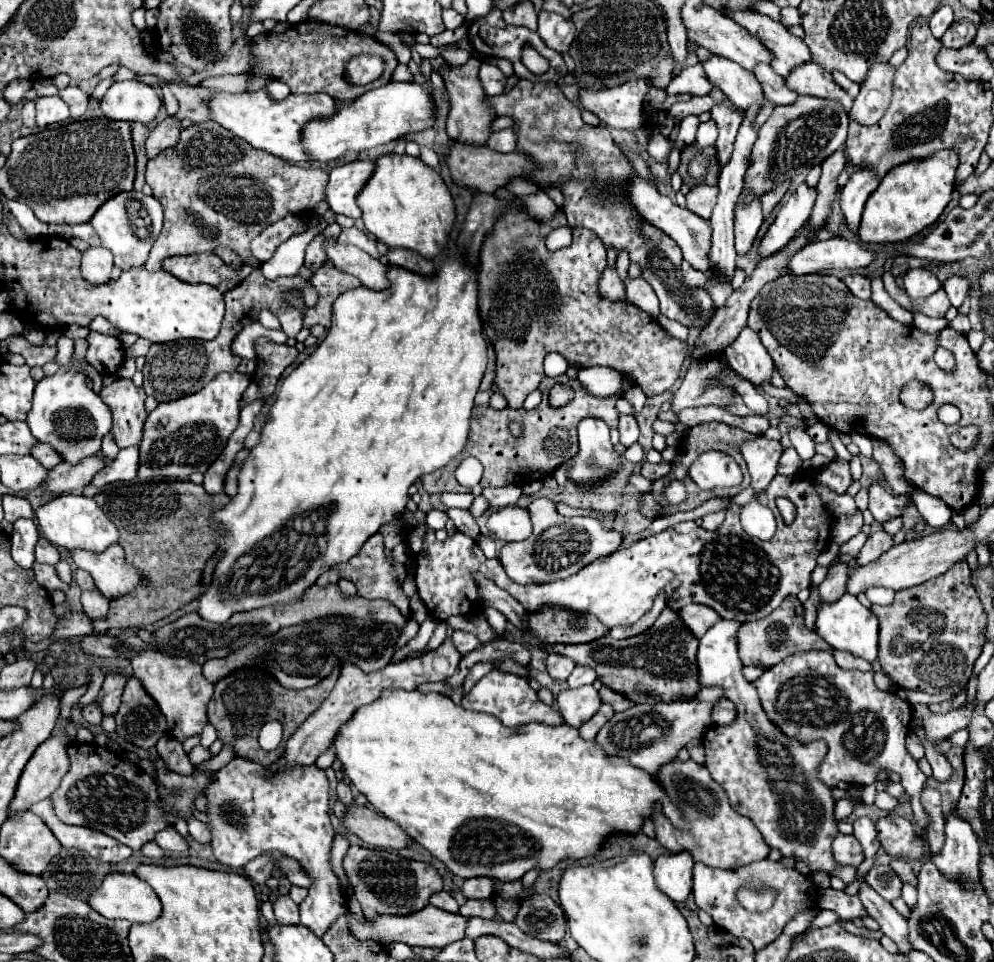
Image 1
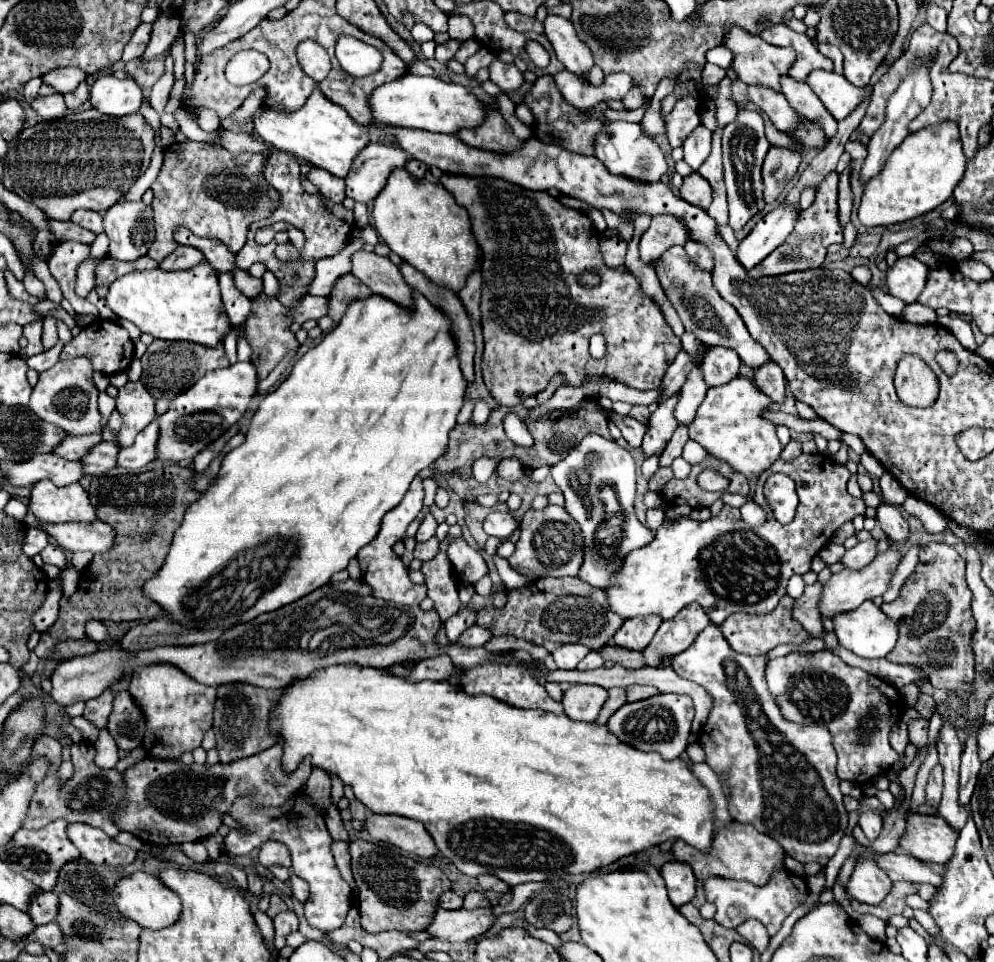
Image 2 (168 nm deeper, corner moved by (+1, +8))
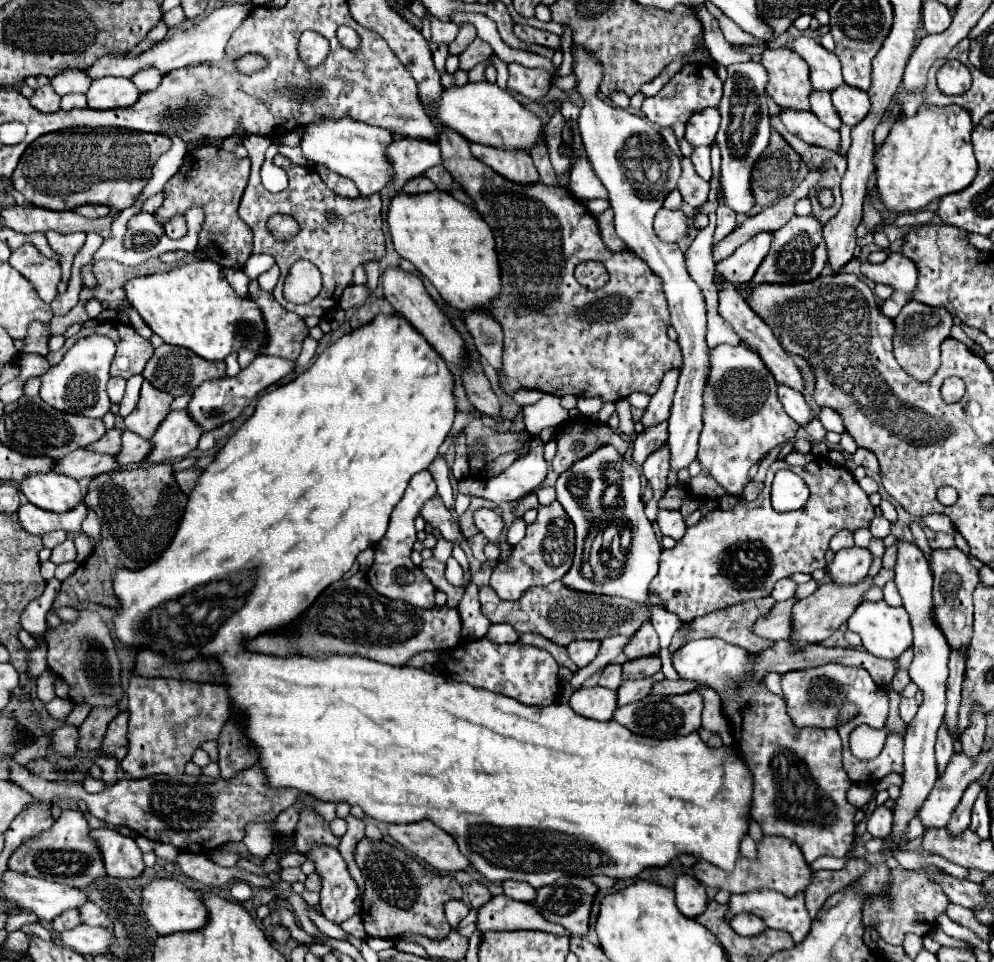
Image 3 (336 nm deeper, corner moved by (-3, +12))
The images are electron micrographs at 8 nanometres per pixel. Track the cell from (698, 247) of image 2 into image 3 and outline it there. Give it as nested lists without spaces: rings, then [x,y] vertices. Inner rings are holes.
[[[821,168],[811,170],[805,176],[805,180],[789,196],[785,196],[781,202],[763,208],[755,216],[749,216],[741,226],[737,226],[729,236],[725,236],[725,240],[721,240],[721,244],[713,246],[713,260],[721,262],[721,260],[729,258],[741,244],[745,244],[751,236],[755,236],[755,234],[759,234],[763,230],[775,232],[777,228],[785,226],[789,222],[789,218],[795,216],[795,204],[797,204],[797,200],[807,198],[809,190],[813,186],[817,186],[817,180],[821,180]]]

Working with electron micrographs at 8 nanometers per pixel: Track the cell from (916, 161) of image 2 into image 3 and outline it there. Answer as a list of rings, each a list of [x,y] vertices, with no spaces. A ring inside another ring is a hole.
[[[921,106],[915,116],[899,120],[873,158],[881,204],[895,214],[917,212],[941,196],[965,190],[977,172],[971,130],[971,116],[961,106]]]

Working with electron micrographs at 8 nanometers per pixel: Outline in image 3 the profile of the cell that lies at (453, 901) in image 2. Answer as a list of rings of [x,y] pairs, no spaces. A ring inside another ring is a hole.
[[[449,900],[447,904],[445,904],[445,916],[447,916],[447,922],[451,924],[451,926],[455,926],[461,918],[465,918],[469,914],[469,906],[465,904],[465,902],[461,902],[461,900]]]

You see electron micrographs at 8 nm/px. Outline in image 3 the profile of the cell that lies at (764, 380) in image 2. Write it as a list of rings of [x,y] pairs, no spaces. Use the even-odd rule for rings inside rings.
[[[779,384],[777,388],[777,396],[785,408],[785,412],[799,424],[799,426],[805,426],[809,420],[813,420],[813,414],[807,406],[807,402],[803,400],[801,392],[793,392],[793,388],[785,386],[785,384]]]

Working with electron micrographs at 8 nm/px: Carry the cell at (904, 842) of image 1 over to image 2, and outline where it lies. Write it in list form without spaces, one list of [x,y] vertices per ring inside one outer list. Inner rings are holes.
[[[909,814],[909,832],[901,840],[901,850],[921,862],[947,864],[955,854],[959,832],[941,816]]]

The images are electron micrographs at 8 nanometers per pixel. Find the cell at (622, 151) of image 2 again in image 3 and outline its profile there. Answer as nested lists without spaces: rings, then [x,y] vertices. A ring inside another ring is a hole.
[[[579,44],[571,46],[573,54],[573,76],[577,78],[575,90],[583,98],[583,108],[577,118],[579,134],[583,140],[583,148],[587,158],[609,192],[611,208],[615,212],[615,230],[619,238],[627,244],[631,252],[635,252],[641,260],[649,264],[649,268],[663,280],[665,298],[669,302],[671,326],[677,330],[679,346],[683,352],[683,368],[679,376],[679,386],[675,390],[671,416],[669,416],[669,450],[671,450],[671,468],[679,472],[687,468],[691,460],[697,456],[697,440],[701,432],[701,416],[703,416],[703,390],[705,380],[709,378],[709,346],[705,344],[705,298],[697,282],[689,276],[685,266],[685,256],[677,244],[661,242],[653,232],[653,218],[657,210],[663,206],[665,196],[677,186],[681,164],[675,152],[667,146],[659,128],[643,120],[637,114],[631,114],[623,108],[613,108],[601,102],[599,82],[603,78],[603,68],[593,52],[581,48]]]

